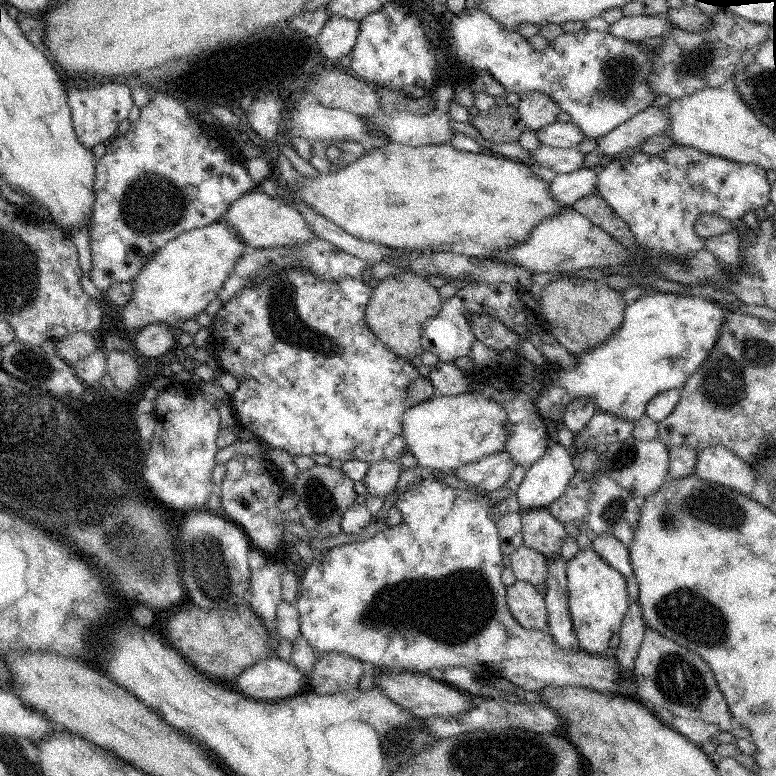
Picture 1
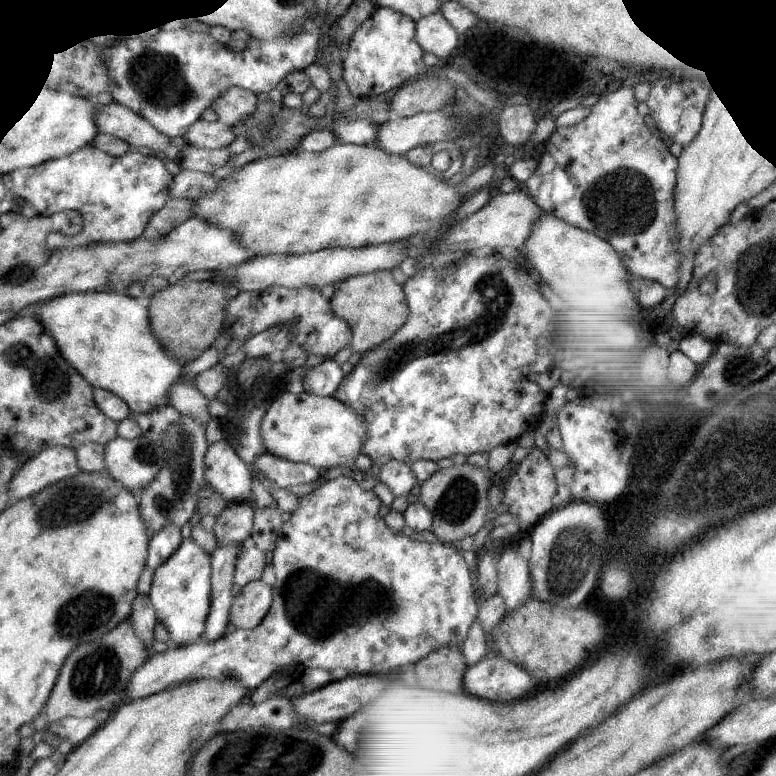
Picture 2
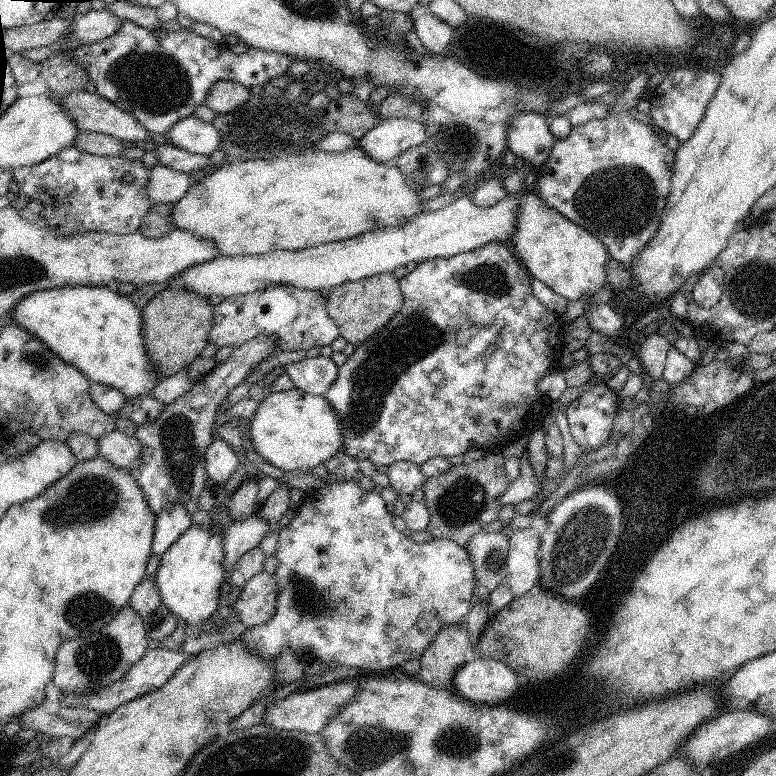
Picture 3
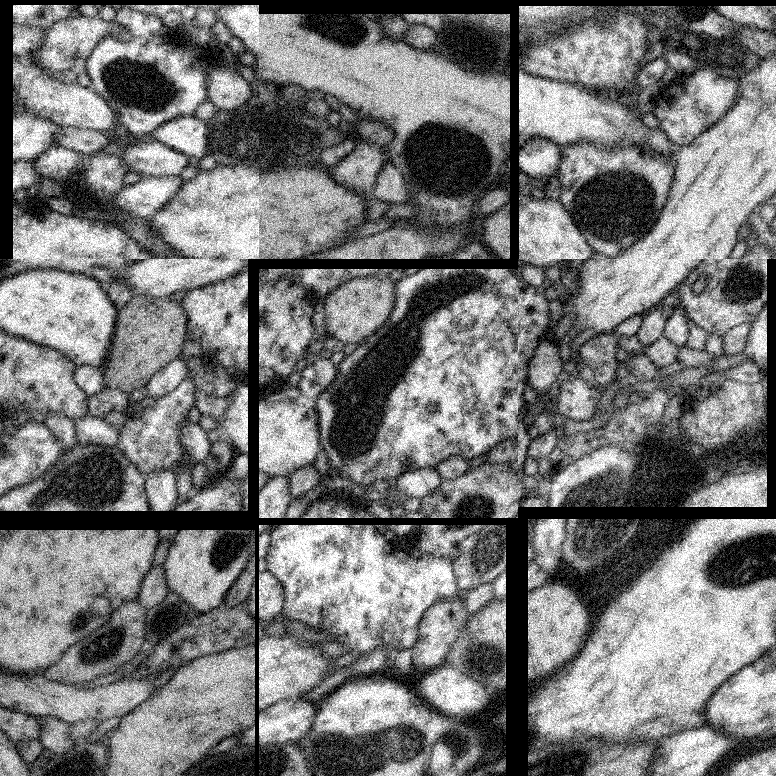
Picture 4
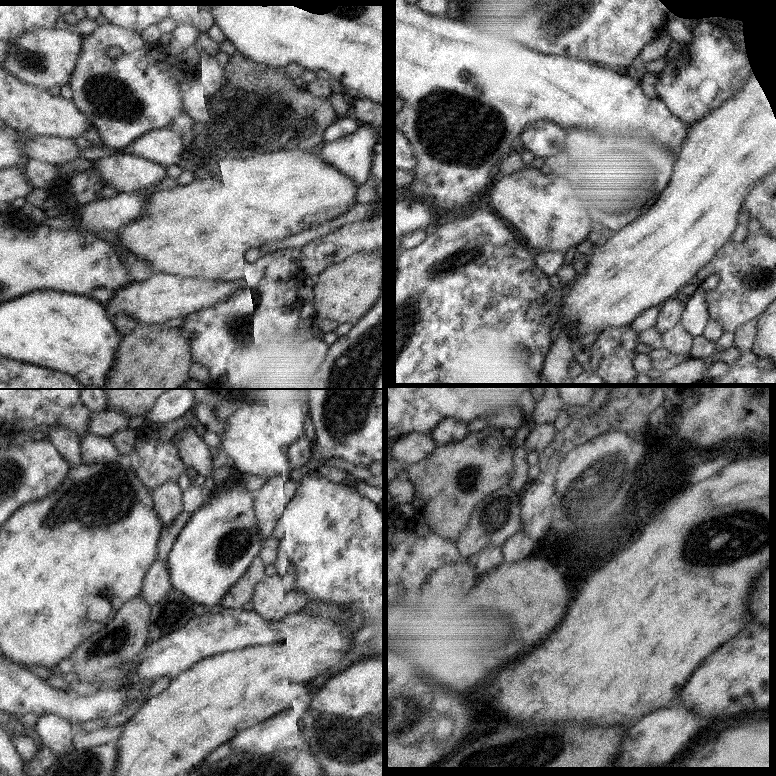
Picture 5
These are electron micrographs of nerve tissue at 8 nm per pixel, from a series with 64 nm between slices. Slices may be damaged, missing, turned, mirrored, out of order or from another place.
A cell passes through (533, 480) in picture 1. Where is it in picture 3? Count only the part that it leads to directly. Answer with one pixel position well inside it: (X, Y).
(220, 462)

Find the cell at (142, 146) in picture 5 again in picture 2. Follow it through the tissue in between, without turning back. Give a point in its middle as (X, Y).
(213, 136)

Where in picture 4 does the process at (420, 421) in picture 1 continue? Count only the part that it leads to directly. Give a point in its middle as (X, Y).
(277, 439)

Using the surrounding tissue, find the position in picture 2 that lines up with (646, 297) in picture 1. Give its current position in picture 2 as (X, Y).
(129, 297)

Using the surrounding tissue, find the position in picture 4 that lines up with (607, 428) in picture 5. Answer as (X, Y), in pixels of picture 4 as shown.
(607, 439)

